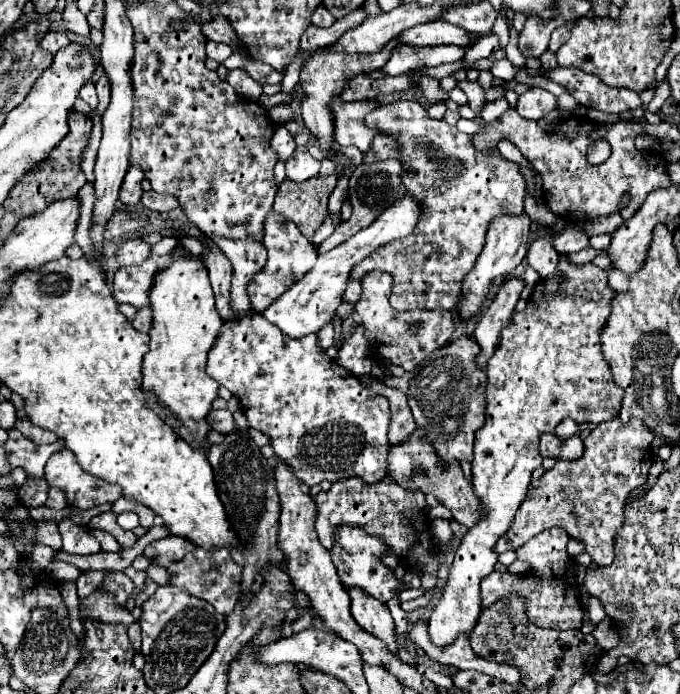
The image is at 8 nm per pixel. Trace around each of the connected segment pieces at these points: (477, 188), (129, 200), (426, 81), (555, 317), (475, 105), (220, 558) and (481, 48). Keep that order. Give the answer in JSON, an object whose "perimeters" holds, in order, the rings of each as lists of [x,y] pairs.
{"perimeters":[[[[398,100],[380,106],[366,120],[370,126],[378,126],[380,132],[398,140],[406,192],[418,196],[422,202],[422,218],[414,234],[378,248],[352,270],[352,278],[362,280],[370,272],[388,272],[394,278],[392,308],[456,312],[462,278],[482,252],[490,222],[500,214],[524,212],[526,184],[520,166],[502,158],[498,150],[494,154],[478,154],[470,146],[468,134],[430,118],[426,108],[416,100]]],[[[132,164],[124,176],[124,182],[120,186],[120,202],[126,206],[126,208],[136,208],[136,204],[140,202],[140,196],[142,196],[142,180],[144,180],[144,174],[142,170],[138,170],[136,164]]],[[[422,76],[420,78],[420,88],[426,100],[448,100],[448,92],[444,92],[440,88],[440,80],[432,78],[432,76]]],[[[564,256],[560,258],[558,276],[540,282],[532,292],[528,306],[524,312],[514,314],[514,322],[510,328],[504,328],[498,350],[488,362],[488,390],[486,390],[486,424],[476,432],[474,444],[474,492],[482,498],[482,506],[486,506],[486,518],[478,522],[478,526],[470,528],[462,538],[460,548],[456,550],[454,564],[450,568],[450,576],[444,588],[444,594],[436,608],[432,610],[432,618],[428,620],[430,640],[438,648],[446,648],[460,634],[470,634],[480,616],[480,582],[486,578],[498,556],[494,554],[494,542],[510,528],[510,522],[526,498],[532,472],[542,464],[542,456],[538,452],[538,440],[544,432],[554,432],[556,426],[564,418],[574,418],[582,424],[600,424],[618,416],[622,408],[622,388],[612,378],[608,362],[602,358],[602,342],[600,334],[610,316],[610,304],[616,292],[606,282],[606,272],[594,264],[574,266]]],[[[464,80],[464,82],[458,82],[458,88],[462,88],[464,94],[468,96],[468,104],[470,104],[470,108],[472,108],[476,114],[480,114],[482,106],[486,104],[482,86],[480,86],[478,82],[468,82],[468,80]]],[[[196,548],[188,552],[182,560],[168,566],[170,586],[184,588],[192,596],[210,602],[218,610],[218,614],[230,614],[230,610],[234,610],[240,594],[240,580],[242,580],[242,566],[234,562],[228,548],[218,548],[218,550]]],[[[484,36],[484,38],[480,38],[480,40],[476,42],[474,48],[470,48],[470,50],[464,54],[462,64],[464,64],[466,70],[468,70],[474,62],[478,62],[478,60],[482,60],[482,58],[490,58],[496,50],[500,50],[498,36]]]]}

